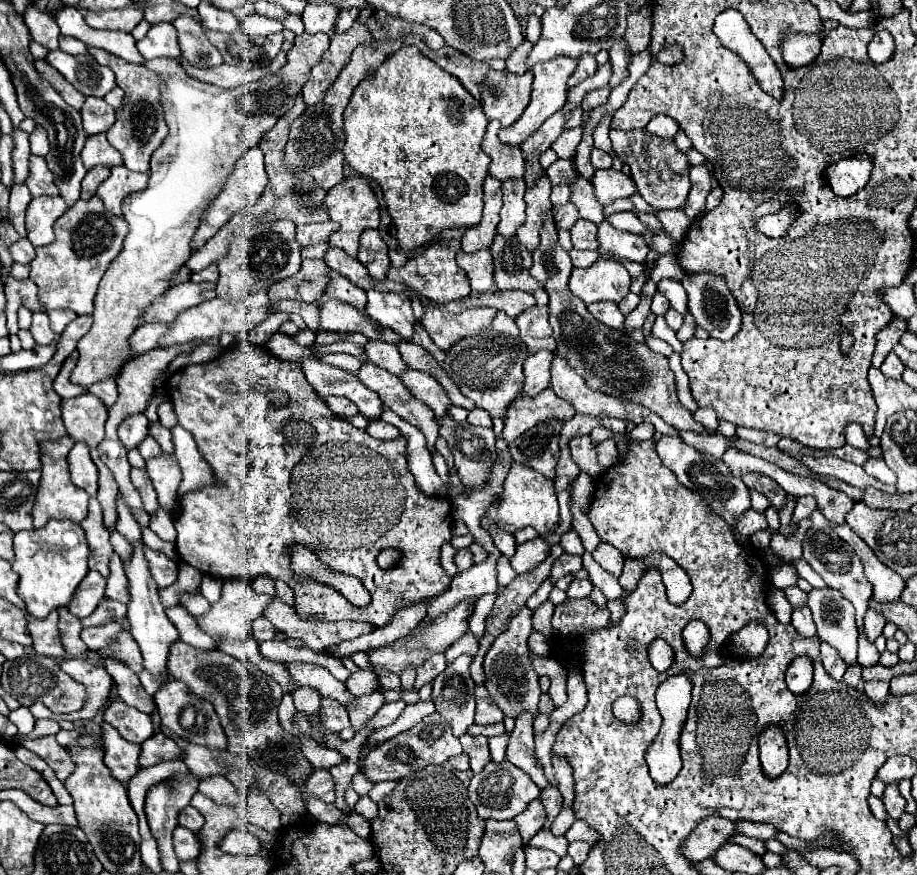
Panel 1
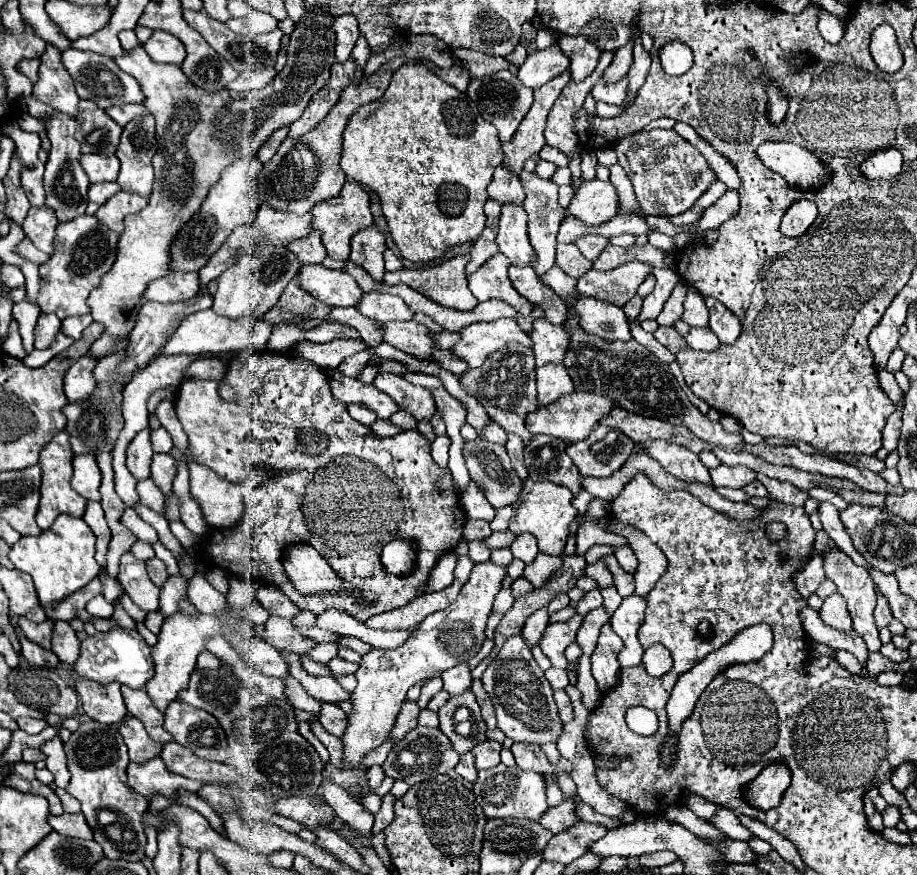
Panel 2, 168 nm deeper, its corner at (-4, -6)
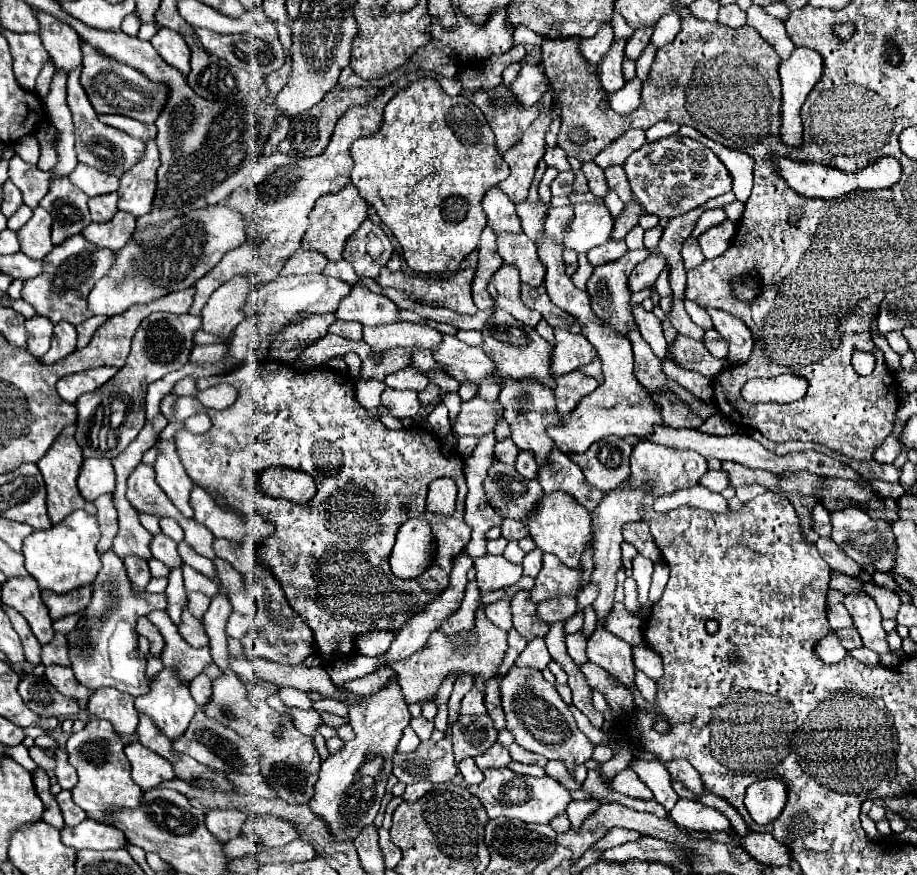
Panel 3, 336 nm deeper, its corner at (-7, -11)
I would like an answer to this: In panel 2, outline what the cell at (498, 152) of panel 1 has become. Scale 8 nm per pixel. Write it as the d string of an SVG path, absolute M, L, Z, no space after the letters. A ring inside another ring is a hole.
M499 165L495 169L487 193L491 199L497 199L499 203L523 203L525 199L525 191L523 185L519 183L519 175L515 175L505 165Z

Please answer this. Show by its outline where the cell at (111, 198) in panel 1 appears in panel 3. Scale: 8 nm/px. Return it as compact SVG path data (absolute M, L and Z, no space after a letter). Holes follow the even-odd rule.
M116 212L116 216L110 222L104 224L90 224L82 228L82 236L94 244L96 248L108 248L108 250L120 250L132 236L136 228L136 218L128 212Z

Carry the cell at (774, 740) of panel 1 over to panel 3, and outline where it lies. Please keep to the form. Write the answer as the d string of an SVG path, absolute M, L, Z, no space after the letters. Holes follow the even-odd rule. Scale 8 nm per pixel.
M758 780L746 790L744 804L756 824L770 824L786 804L786 786L780 780Z

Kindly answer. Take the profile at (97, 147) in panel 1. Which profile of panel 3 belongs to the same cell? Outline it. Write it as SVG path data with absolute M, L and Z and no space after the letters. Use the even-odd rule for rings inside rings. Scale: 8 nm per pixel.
M78 164L76 170L68 176L68 180L80 188L82 192L86 192L90 198L94 196L102 196L102 194L110 194L118 190L118 178L104 174L100 170L94 170L86 164Z

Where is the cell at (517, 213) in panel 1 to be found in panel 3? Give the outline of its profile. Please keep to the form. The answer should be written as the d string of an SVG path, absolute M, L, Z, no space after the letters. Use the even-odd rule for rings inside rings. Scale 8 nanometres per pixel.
M506 234L498 238L498 254L506 264L516 266L520 270L524 284L532 288L544 284L546 266L540 262L536 246L530 244L530 240L526 240L526 234Z

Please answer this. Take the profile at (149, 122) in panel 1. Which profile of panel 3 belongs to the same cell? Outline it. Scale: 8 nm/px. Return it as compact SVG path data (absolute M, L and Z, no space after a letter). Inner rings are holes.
M146 142L144 156L134 164L130 172L120 178L118 210L130 212L140 218L152 212L152 200L156 192L156 170L160 166L156 142Z

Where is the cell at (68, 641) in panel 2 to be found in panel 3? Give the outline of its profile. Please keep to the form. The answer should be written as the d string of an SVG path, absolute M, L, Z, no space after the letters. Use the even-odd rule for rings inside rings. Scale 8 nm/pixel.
M56 634L54 640L46 646L42 646L42 664L44 666L52 666L52 664L58 664L58 666L70 666L70 660L68 660L68 640L64 634Z

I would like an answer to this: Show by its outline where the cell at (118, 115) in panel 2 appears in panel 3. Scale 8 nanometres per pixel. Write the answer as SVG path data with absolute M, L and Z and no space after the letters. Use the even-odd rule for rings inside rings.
M100 114L98 118L100 118L100 122L102 122L102 124L112 126L112 128L118 128L118 130L122 130L122 132L126 132L126 134L134 136L134 138L140 138L142 142L156 138L156 132L158 132L158 130L156 130L156 126L146 126L146 124L140 124L140 122L130 120L130 118L126 118L126 116Z

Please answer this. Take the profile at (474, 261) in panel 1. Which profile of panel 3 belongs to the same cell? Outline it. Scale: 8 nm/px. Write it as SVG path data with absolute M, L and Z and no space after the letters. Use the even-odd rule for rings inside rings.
M504 264L494 274L494 278L490 280L488 292L492 294L496 308L508 310L516 320L520 320L522 324L534 328L542 320L542 314L534 312L534 310L530 310L530 308L526 308L522 304L522 300L520 300L520 284L522 284L522 280L520 280L518 270L514 266L510 266L510 264Z

